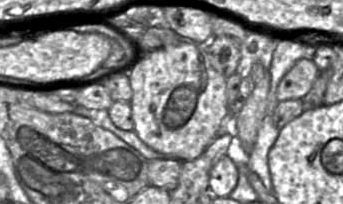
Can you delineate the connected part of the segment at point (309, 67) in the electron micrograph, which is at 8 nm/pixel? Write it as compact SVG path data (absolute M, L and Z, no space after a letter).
M311 57L297 61L278 85L278 101L302 99L311 90L319 73L320 71Z

